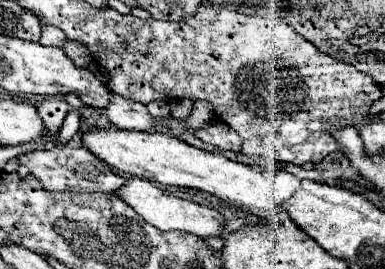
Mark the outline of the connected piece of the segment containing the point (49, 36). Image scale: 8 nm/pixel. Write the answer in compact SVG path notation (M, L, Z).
M41 21L41 29L43 29L43 37L41 37L41 45L53 45L53 47L61 47L65 41L65 33L55 29L53 25L47 25Z

